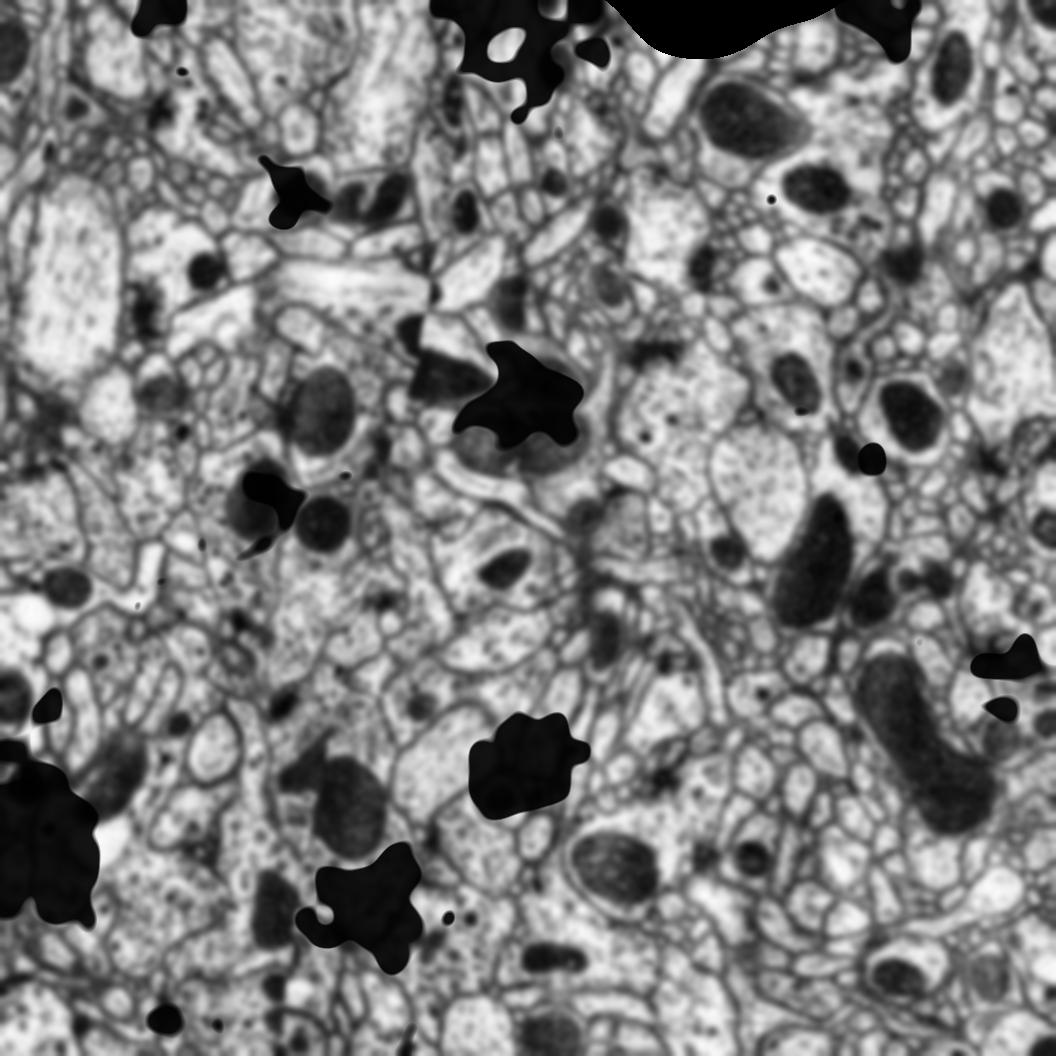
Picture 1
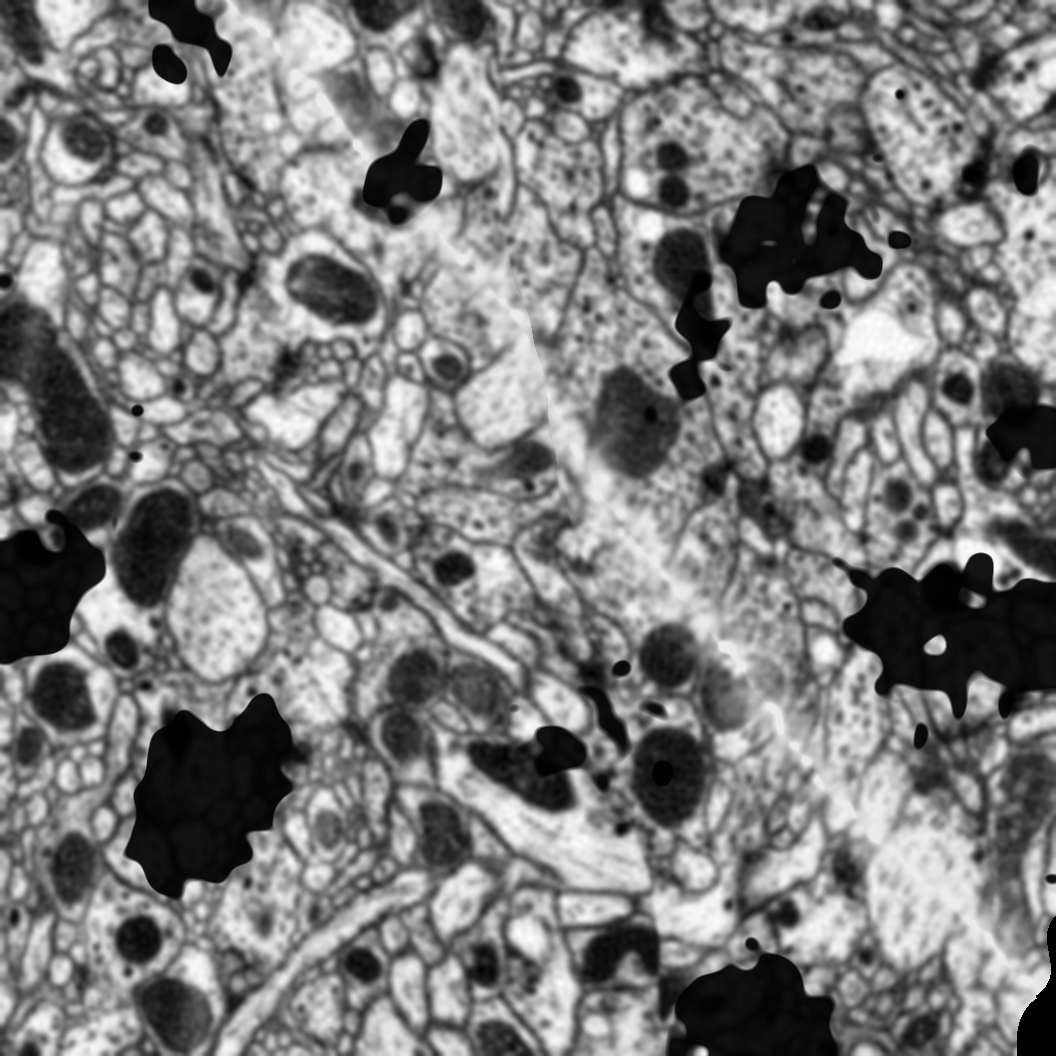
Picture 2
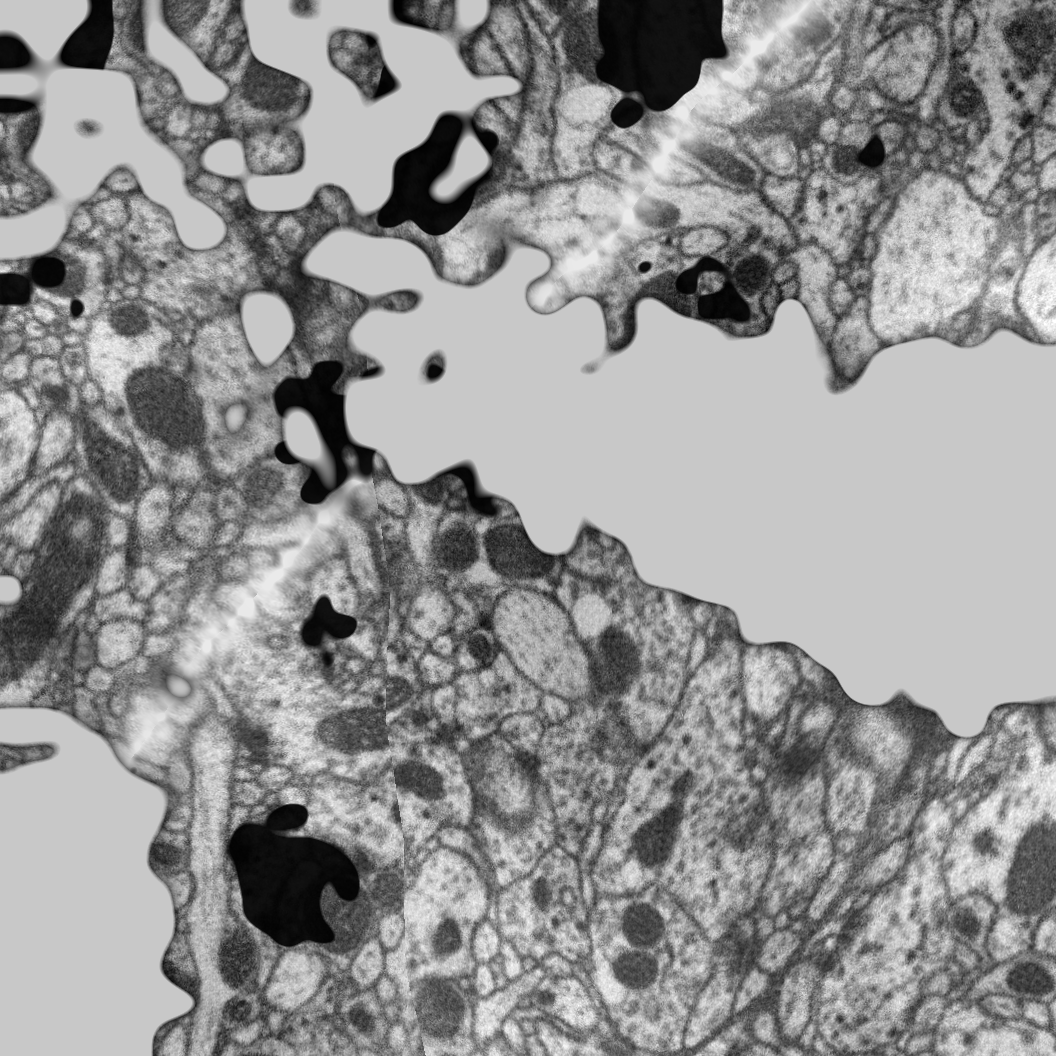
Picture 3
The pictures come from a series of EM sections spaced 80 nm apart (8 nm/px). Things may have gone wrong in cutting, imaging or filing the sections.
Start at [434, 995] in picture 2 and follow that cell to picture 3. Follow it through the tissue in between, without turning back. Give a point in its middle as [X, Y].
[506, 27]

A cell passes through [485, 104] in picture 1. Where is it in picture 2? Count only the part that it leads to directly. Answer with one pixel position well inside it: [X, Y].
[451, 1043]

